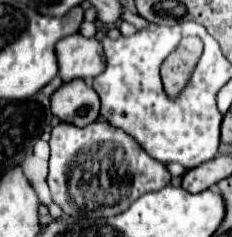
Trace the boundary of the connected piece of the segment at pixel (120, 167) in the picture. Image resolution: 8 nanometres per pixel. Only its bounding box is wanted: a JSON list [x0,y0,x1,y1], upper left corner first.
[48,120,170,218]

